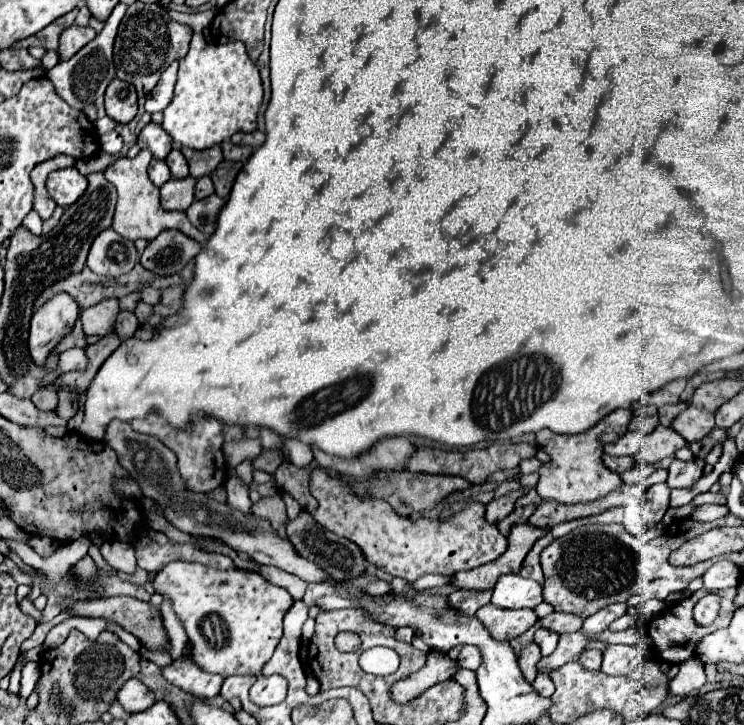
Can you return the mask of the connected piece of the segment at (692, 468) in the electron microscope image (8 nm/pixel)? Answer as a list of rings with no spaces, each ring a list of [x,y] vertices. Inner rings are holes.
[[[694,458],[694,460],[688,460],[688,462],[682,462],[682,460],[674,460],[668,468],[668,486],[671,489],[674,488],[692,488],[700,476],[702,476],[702,468],[704,468],[704,460],[700,458]]]

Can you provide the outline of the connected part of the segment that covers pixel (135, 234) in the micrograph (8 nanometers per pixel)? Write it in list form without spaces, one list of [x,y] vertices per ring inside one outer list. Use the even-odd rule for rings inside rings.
[[[140,150],[136,158],[118,158],[112,166],[106,168],[106,172],[104,172],[106,180],[112,182],[118,190],[118,204],[116,204],[112,228],[128,240],[138,240],[138,238],[154,240],[162,230],[174,228],[174,230],[180,230],[186,236],[194,238],[196,242],[204,244],[206,236],[190,224],[190,220],[186,218],[184,212],[168,212],[160,206],[160,190],[152,184],[147,174],[150,158],[152,158],[152,154],[148,150]]]

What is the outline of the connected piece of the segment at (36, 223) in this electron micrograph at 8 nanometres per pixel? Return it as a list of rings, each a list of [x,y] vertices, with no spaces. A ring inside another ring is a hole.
[[[32,210],[30,214],[26,214],[26,218],[22,220],[22,224],[24,224],[32,234],[40,234],[40,232],[42,232],[42,220],[40,220],[40,216],[36,216],[36,210]]]

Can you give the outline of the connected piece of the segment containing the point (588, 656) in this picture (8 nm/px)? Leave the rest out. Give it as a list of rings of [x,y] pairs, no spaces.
[[[584,650],[578,660],[588,670],[600,670],[602,664],[602,652],[600,650]]]

